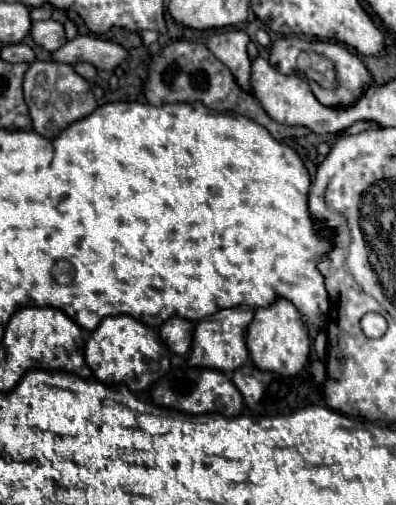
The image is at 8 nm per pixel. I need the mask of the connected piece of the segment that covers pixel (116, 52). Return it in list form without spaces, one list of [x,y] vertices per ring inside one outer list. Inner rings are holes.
[[[76,36],[74,40],[66,42],[62,50],[56,50],[52,56],[56,62],[66,62],[66,64],[90,62],[98,70],[114,70],[116,66],[120,66],[130,58],[124,46],[92,36]]]

